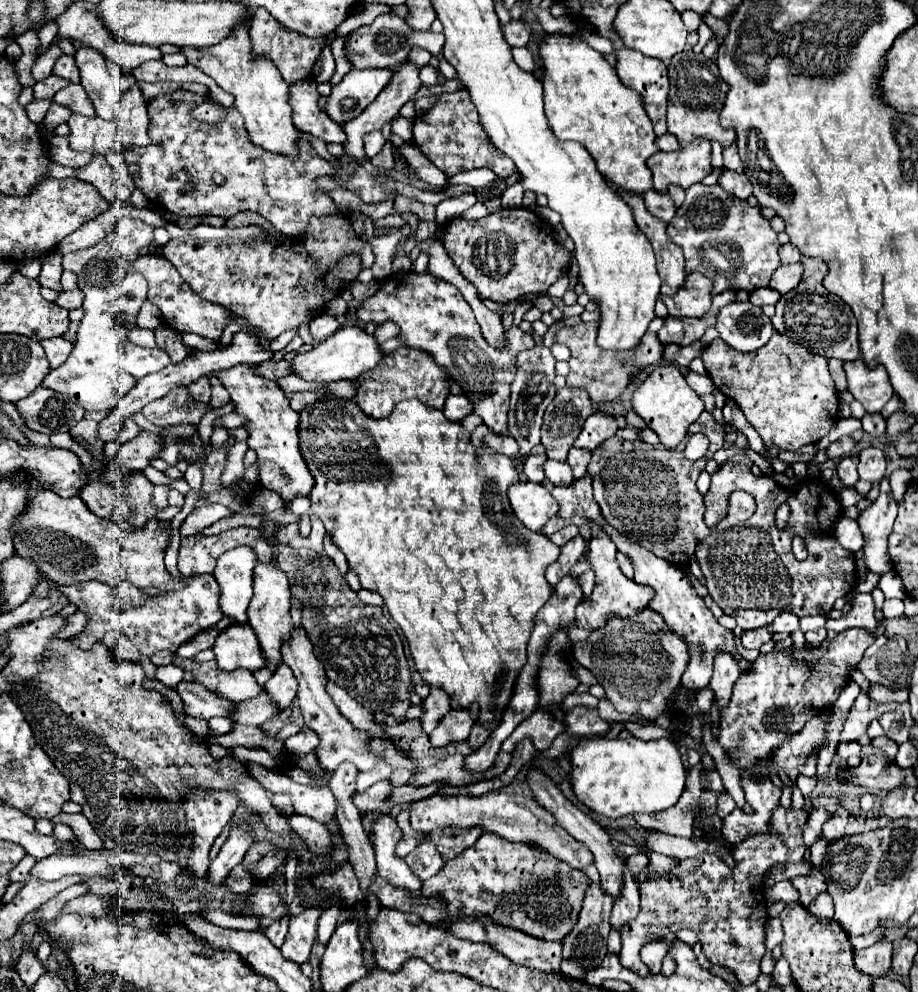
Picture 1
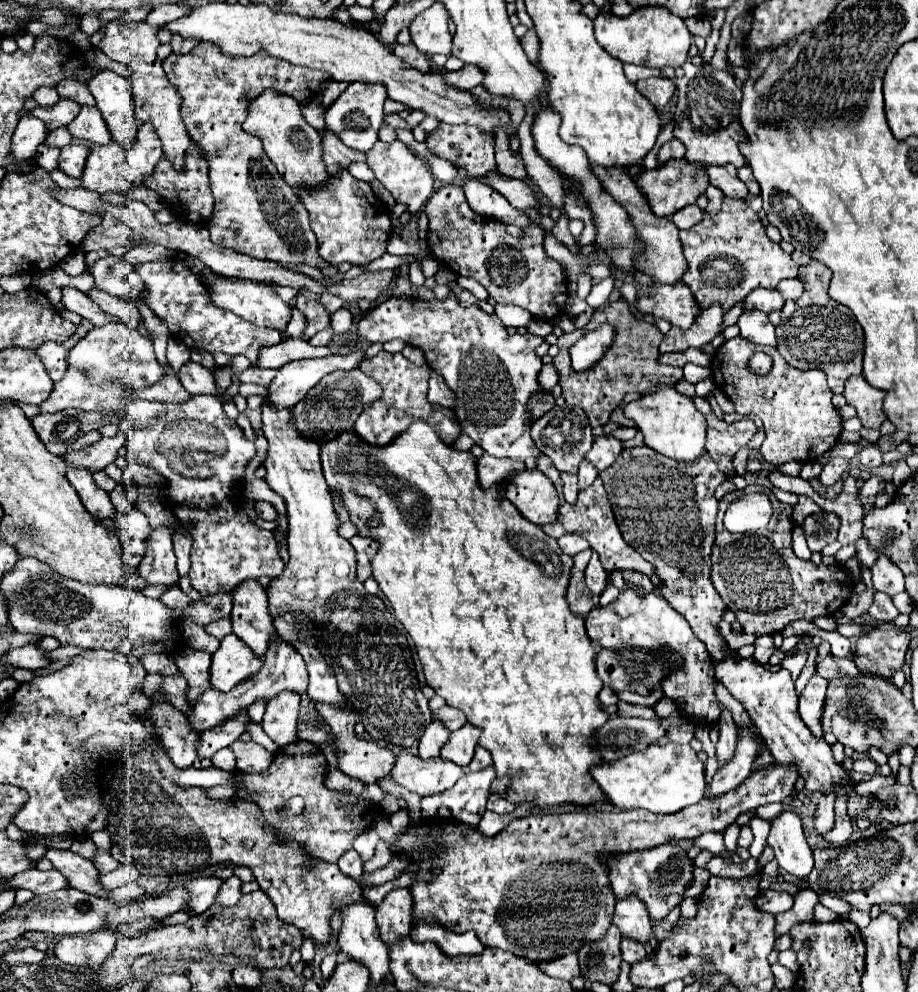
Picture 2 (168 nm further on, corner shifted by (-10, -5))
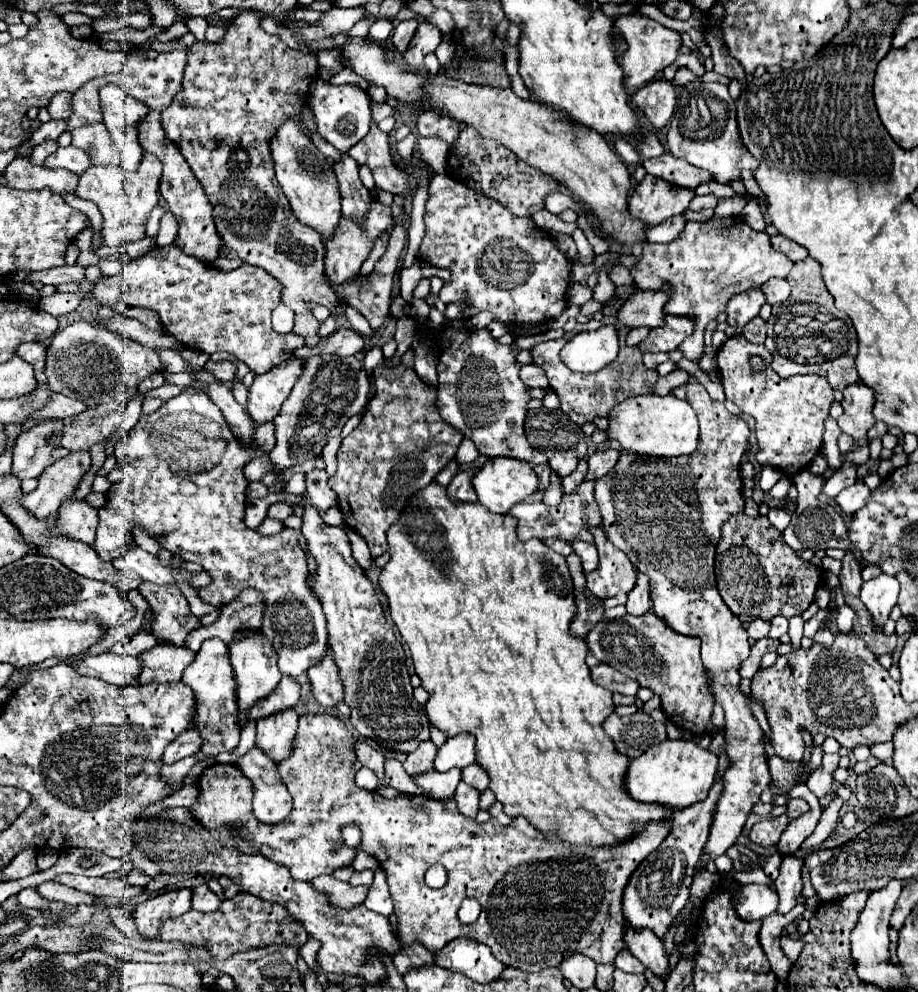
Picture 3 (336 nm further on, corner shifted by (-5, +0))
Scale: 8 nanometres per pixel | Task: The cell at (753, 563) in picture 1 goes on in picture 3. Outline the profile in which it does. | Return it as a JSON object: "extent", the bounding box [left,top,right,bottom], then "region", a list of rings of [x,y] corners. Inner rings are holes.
{"extent":[715,512,825,622],"region":[[[743,512],[733,514],[721,528],[715,578],[723,602],[735,616],[761,618],[765,622],[771,622],[775,616],[801,616],[815,600],[817,588],[825,582],[823,570],[813,562],[799,560],[767,516],[747,516]]]}

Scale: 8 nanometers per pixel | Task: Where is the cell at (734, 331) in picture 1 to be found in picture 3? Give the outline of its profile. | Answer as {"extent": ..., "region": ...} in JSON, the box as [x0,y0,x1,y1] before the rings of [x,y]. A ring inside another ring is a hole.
{"extent":[743,316,765,344],"region":[[[755,316],[749,324],[745,324],[743,336],[745,336],[749,342],[763,344],[763,342],[765,342],[765,320],[763,320],[761,316]]]}

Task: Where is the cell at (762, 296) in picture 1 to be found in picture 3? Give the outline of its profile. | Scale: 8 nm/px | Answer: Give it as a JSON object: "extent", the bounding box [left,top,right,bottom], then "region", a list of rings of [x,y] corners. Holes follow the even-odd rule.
{"extent":[727,288,765,326],"region":[[[751,288],[747,292],[741,292],[729,300],[727,308],[727,324],[729,326],[745,326],[751,318],[755,318],[765,304],[765,294],[761,288]]]}

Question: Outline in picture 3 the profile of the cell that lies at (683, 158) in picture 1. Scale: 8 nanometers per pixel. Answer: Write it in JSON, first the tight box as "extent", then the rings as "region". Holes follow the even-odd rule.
{"extent":[629,174,695,226],"region":[[[647,174],[633,188],[633,194],[629,198],[629,212],[645,220],[649,226],[657,226],[663,220],[685,212],[693,196],[695,192],[689,188],[673,186],[661,178]]]}

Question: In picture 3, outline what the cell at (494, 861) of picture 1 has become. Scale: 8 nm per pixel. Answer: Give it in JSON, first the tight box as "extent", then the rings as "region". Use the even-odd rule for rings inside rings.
{"extent":[191,712,673,972],"region":[[[323,712],[323,714],[303,714],[303,716],[299,718],[299,728],[297,728],[297,734],[295,734],[295,738],[293,738],[291,754],[289,754],[285,760],[281,760],[281,762],[277,764],[279,776],[281,776],[281,780],[287,784],[287,788],[289,788],[289,792],[291,792],[291,796],[293,796],[293,812],[291,812],[289,818],[285,818],[285,820],[279,822],[279,824],[265,824],[265,822],[255,820],[252,808],[253,782],[251,782],[247,776],[243,776],[243,772],[241,772],[237,766],[233,766],[233,764],[213,764],[213,766],[209,766],[209,768],[201,774],[201,778],[199,778],[201,794],[199,794],[197,802],[191,806],[191,810],[193,810],[193,814],[197,816],[197,820],[201,820],[201,824],[205,824],[205,828],[209,828],[209,832],[213,832],[213,836],[221,838],[221,842],[225,842],[225,844],[229,844],[229,846],[231,846],[231,844],[237,844],[243,852],[261,852],[263,856],[275,860],[277,864],[283,864],[283,866],[291,872],[291,876],[293,876],[295,880],[313,880],[313,878],[323,876],[323,874],[333,874],[337,868],[351,864],[351,860],[353,860],[353,856],[355,856],[357,850],[365,850],[365,852],[373,854],[373,856],[379,860],[381,868],[387,872],[387,882],[389,882],[389,890],[391,890],[391,896],[393,896],[395,914],[397,914],[397,918],[399,918],[399,926],[397,926],[399,938],[405,940],[405,942],[417,940],[417,942],[421,942],[425,948],[429,948],[431,952],[437,952],[439,948],[443,948],[443,946],[445,946],[449,940],[453,940],[453,938],[467,936],[467,938],[471,938],[471,940],[477,940],[477,942],[487,944],[487,946],[491,948],[493,956],[495,956],[499,962],[503,962],[505,966],[521,968],[521,970],[525,970],[525,972],[537,972],[537,970],[541,970],[541,968],[559,966],[567,952],[579,952],[579,954],[583,954],[583,952],[585,952],[587,948],[591,948],[593,944],[599,944],[599,942],[603,944],[603,940],[601,940],[601,938],[603,938],[603,932],[607,932],[607,928],[611,928],[611,932],[613,932],[615,936],[619,936],[619,938],[611,940],[611,954],[591,954],[591,958],[597,960],[597,962],[613,962],[613,956],[617,956],[617,952],[625,946],[623,940],[621,940],[621,928],[623,928],[623,924],[625,924],[625,918],[623,918],[623,914],[621,914],[621,892],[623,892],[623,888],[625,888],[629,876],[633,874],[633,868],[637,868],[637,864],[641,864],[641,860],[645,860],[645,856],[649,856],[653,850],[657,850],[659,844],[661,844],[661,842],[667,838],[667,834],[673,830],[671,818],[659,820],[659,822],[647,822],[647,824],[639,826],[627,840],[623,840],[623,842],[619,842],[619,844],[615,844],[615,846],[573,846],[573,844],[565,842],[565,840],[559,838],[559,836],[543,836],[541,832],[537,832],[537,828],[535,828],[525,816],[515,816],[513,822],[511,822],[509,826],[499,824],[495,818],[491,818],[489,822],[479,824],[479,822],[475,822],[473,818],[463,816],[463,814],[457,810],[456,802],[453,802],[453,800],[451,800],[449,804],[443,804],[443,802],[439,802],[439,800],[425,798],[425,796],[399,796],[399,798],[389,800],[389,798],[383,798],[379,792],[367,792],[367,790],[361,790],[359,786],[355,786],[356,770],[354,769],[355,754],[353,754],[353,744],[355,744],[355,738],[351,736],[351,732],[345,728],[345,724],[343,724],[339,718],[335,718],[335,716],[327,714],[327,712]],[[239,822],[241,822],[241,828],[237,828],[237,830],[241,830],[243,838],[233,838],[233,834],[229,834],[229,830],[225,830],[225,826],[227,826],[227,824],[239,826]],[[349,822],[357,824],[357,826],[361,828],[361,834],[363,834],[363,840],[361,840],[361,844],[359,844],[357,848],[345,846],[345,842],[343,842],[343,838],[341,838],[341,830],[343,830]],[[243,842],[247,842],[247,844],[243,844]],[[335,848],[337,848],[337,852],[335,852]],[[437,862],[443,864],[445,870],[447,870],[447,884],[445,884],[443,888],[439,888],[439,890],[433,890],[433,888],[429,888],[429,886],[425,884],[425,872],[427,872],[427,868],[429,868],[431,864],[437,864]],[[465,898],[475,898],[477,902],[481,902],[481,916],[479,916],[479,920],[473,922],[473,924],[461,924],[459,918],[457,918],[457,910],[459,910],[459,906],[461,906],[461,902],[463,902]],[[609,914],[615,914],[615,920],[609,920]]]}

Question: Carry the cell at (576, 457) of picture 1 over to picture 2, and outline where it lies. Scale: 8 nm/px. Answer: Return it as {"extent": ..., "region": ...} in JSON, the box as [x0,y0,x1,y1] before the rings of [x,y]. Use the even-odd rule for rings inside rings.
{"extent":[578,461,598,489],"region":[[[582,461],[580,465],[580,471],[578,471],[578,489],[586,489],[592,485],[592,481],[598,477],[596,469],[588,463],[588,461]]]}

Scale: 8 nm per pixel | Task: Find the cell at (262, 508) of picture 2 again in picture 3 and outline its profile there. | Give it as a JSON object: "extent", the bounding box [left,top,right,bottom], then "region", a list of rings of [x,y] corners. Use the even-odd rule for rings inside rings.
{"extent":[267,502,293,520],"region":[[[277,502],[277,504],[269,506],[267,514],[269,514],[271,518],[279,518],[279,520],[285,520],[287,516],[291,516],[291,514],[293,514],[293,510],[291,510],[291,506],[289,506],[287,502]]]}

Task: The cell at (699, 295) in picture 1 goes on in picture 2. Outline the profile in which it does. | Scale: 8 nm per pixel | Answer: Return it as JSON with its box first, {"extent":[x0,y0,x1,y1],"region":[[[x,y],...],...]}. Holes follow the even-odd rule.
{"extent":[636,273,700,329],"region":[[[636,273],[636,283],[640,285],[636,309],[644,315],[664,319],[680,329],[688,329],[700,313],[692,291],[684,283],[662,285],[642,273]]]}

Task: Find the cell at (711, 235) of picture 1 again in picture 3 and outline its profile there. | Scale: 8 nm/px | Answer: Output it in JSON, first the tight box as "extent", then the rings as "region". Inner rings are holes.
{"extent":[631,216,793,360],"region":[[[713,216],[707,222],[687,222],[683,232],[667,244],[647,242],[641,260],[631,268],[631,276],[641,288],[661,288],[663,280],[667,280],[673,288],[669,304],[665,306],[667,312],[697,316],[697,332],[679,348],[685,358],[695,360],[703,356],[705,326],[727,310],[727,302],[733,294],[759,288],[773,276],[785,278],[791,268],[793,262],[773,248],[767,232],[757,232],[739,218]]]}

